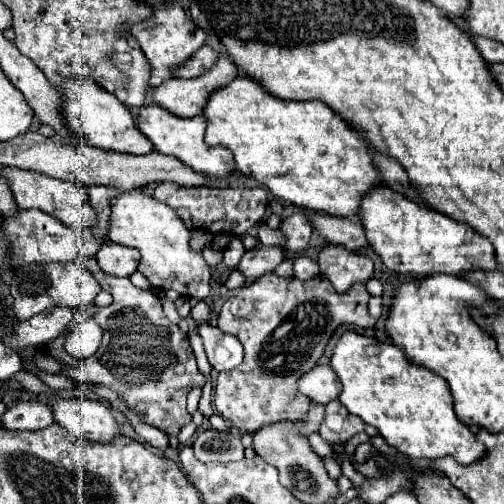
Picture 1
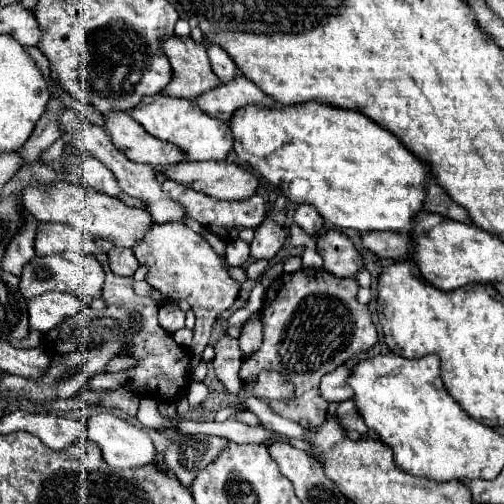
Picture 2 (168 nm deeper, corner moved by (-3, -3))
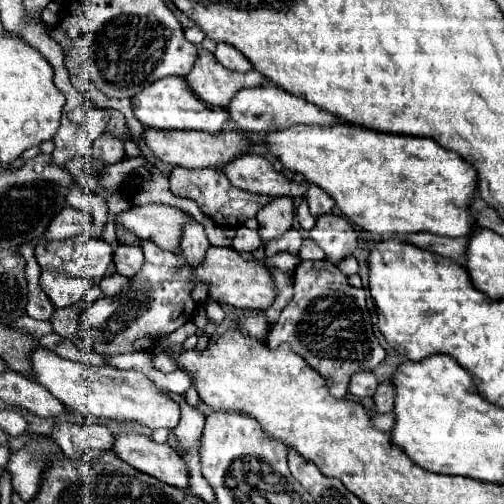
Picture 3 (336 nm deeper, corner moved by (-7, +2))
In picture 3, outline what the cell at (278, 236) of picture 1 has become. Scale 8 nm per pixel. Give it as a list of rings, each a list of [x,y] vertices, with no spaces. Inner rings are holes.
[[[305,197],[299,201],[299,207],[297,207],[295,215],[297,215],[297,223],[299,223],[301,229],[305,229],[305,231],[313,229],[313,225],[315,225],[315,217],[311,215],[311,211],[309,211],[309,207],[307,207]]]

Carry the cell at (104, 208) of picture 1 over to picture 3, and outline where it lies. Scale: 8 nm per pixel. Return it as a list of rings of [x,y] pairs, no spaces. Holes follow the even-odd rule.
[[[103,133],[99,139],[95,139],[95,145],[91,149],[91,155],[95,159],[107,161],[107,163],[117,163],[125,157],[125,149],[123,149],[123,141],[119,137],[113,137],[111,133]]]

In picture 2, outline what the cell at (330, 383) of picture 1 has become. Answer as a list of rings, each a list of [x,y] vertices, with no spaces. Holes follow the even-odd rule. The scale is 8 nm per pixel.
[[[337,366],[333,372],[325,374],[321,378],[321,386],[319,386],[321,398],[325,398],[325,402],[329,402],[329,404],[349,400],[351,398],[351,388],[347,386],[347,376],[349,376],[347,366]]]

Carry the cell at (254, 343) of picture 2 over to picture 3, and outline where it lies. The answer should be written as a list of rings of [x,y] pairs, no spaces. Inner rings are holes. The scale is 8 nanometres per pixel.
[[[273,267],[273,269],[271,269],[271,275],[273,275],[273,279],[275,279],[275,287],[277,287],[277,291],[279,291],[279,297],[275,299],[275,305],[271,305],[269,311],[265,311],[265,315],[267,315],[267,319],[269,319],[269,329],[271,329],[271,325],[277,321],[279,313],[283,311],[283,307],[285,307],[285,305],[291,301],[291,297],[293,297],[293,271],[281,271],[281,269]]]

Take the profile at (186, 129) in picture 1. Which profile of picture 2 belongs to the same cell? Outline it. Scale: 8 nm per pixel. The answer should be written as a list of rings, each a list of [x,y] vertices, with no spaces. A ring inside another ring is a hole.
[[[155,94],[151,98],[143,98],[143,102],[139,102],[139,106],[135,106],[135,110],[131,110],[129,114],[151,136],[179,146],[179,150],[191,162],[225,160],[227,154],[233,150],[233,138],[231,138],[229,124],[219,122],[217,118],[211,118],[207,114],[201,114],[201,110],[195,110],[195,106],[191,106],[191,100],[171,98],[171,96],[165,96],[165,94]]]

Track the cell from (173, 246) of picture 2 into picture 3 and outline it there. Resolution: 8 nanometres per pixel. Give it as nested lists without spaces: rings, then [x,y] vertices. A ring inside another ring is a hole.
[[[209,247],[205,261],[193,269],[193,277],[195,277],[195,283],[203,281],[209,285],[211,299],[215,299],[219,303],[235,305],[239,309],[265,311],[273,305],[273,301],[277,297],[273,277],[261,261],[257,261],[257,259],[245,261],[239,253],[235,253],[233,249],[225,249],[225,247]]]

